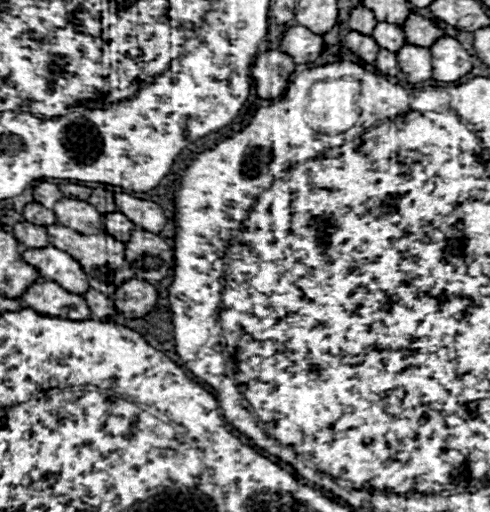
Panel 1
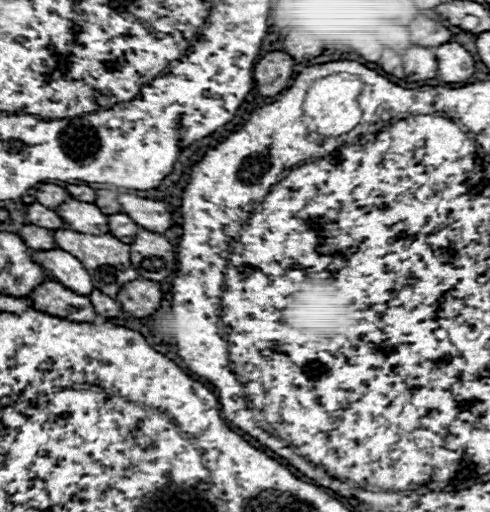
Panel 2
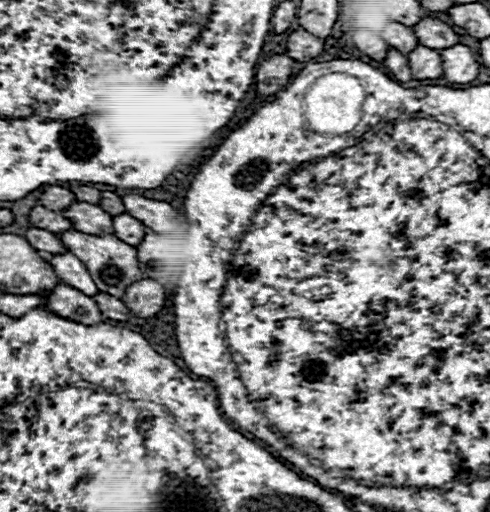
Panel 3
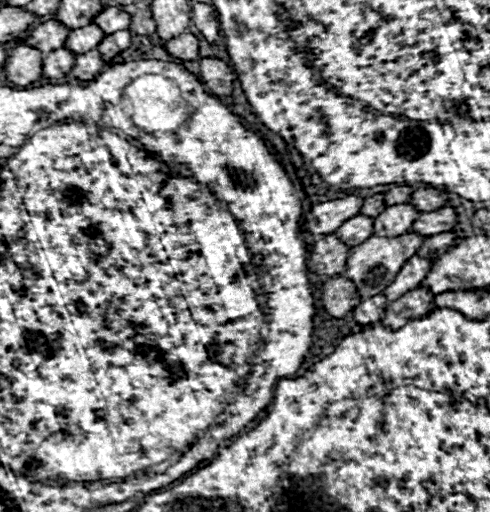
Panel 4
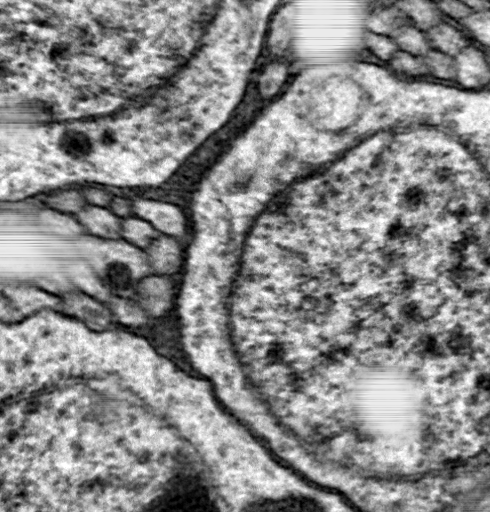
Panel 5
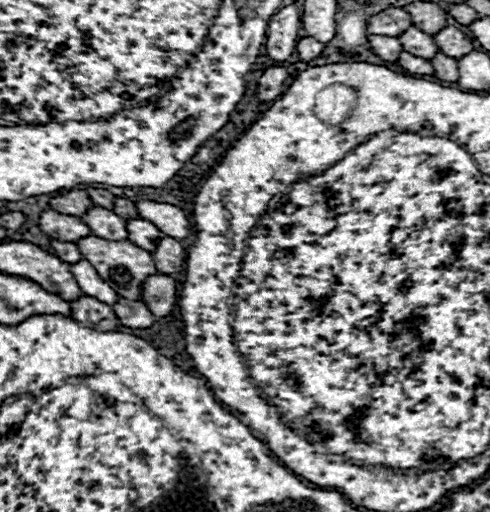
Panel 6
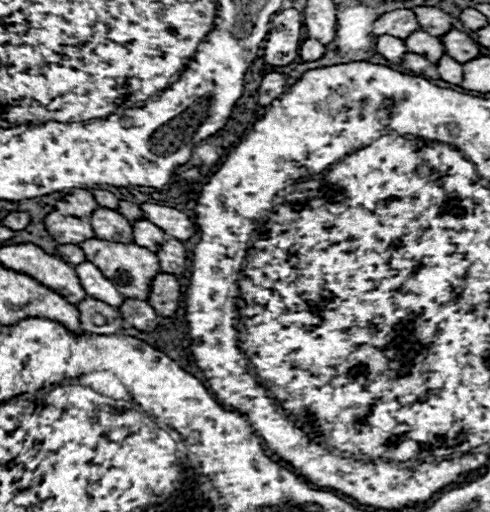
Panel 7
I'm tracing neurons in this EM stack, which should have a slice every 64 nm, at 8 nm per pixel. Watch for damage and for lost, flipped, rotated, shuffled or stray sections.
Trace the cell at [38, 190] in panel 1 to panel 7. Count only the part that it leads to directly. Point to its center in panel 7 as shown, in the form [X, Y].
[80, 204]

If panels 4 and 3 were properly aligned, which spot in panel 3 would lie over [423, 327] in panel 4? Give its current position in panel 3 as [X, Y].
[66, 327]

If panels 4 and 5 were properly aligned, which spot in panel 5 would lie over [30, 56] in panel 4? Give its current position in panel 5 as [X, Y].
[459, 56]

